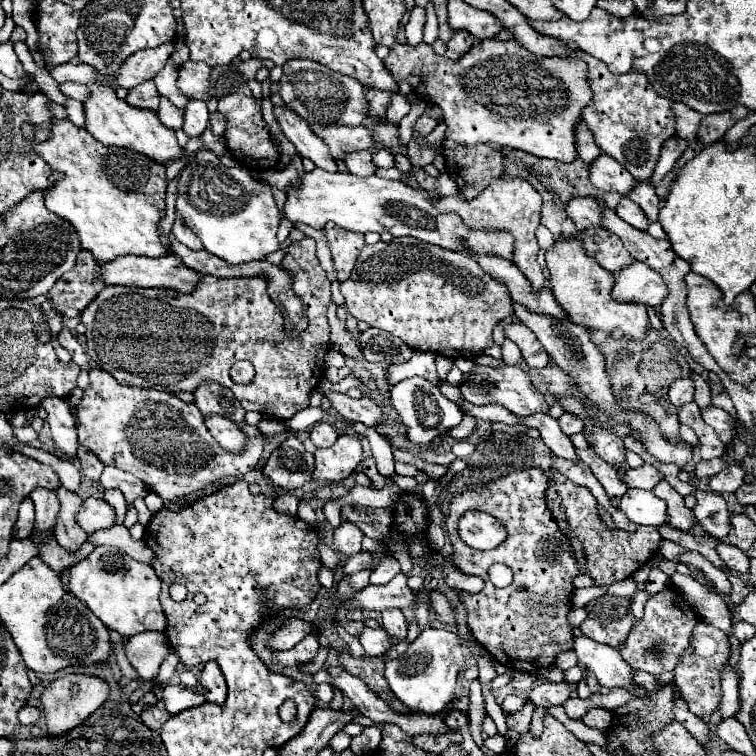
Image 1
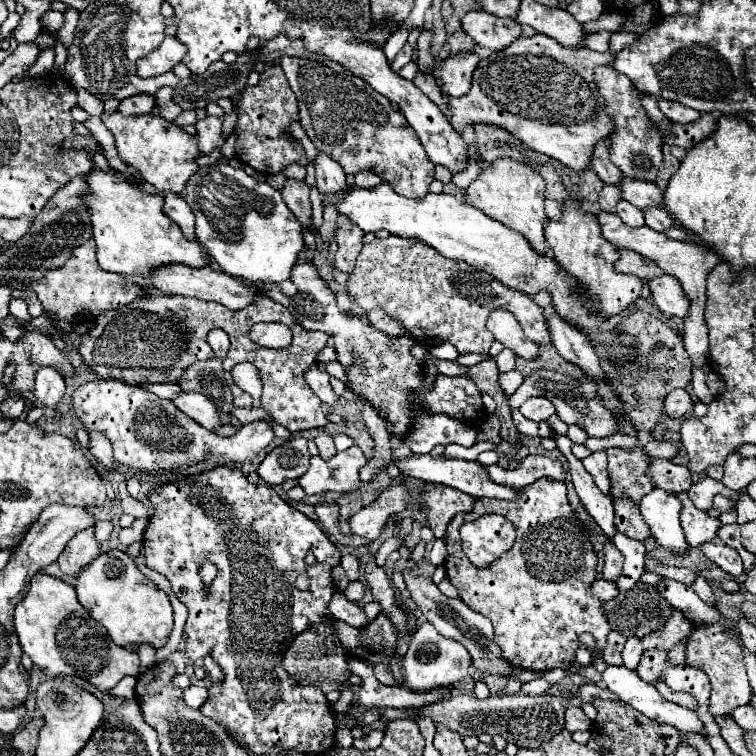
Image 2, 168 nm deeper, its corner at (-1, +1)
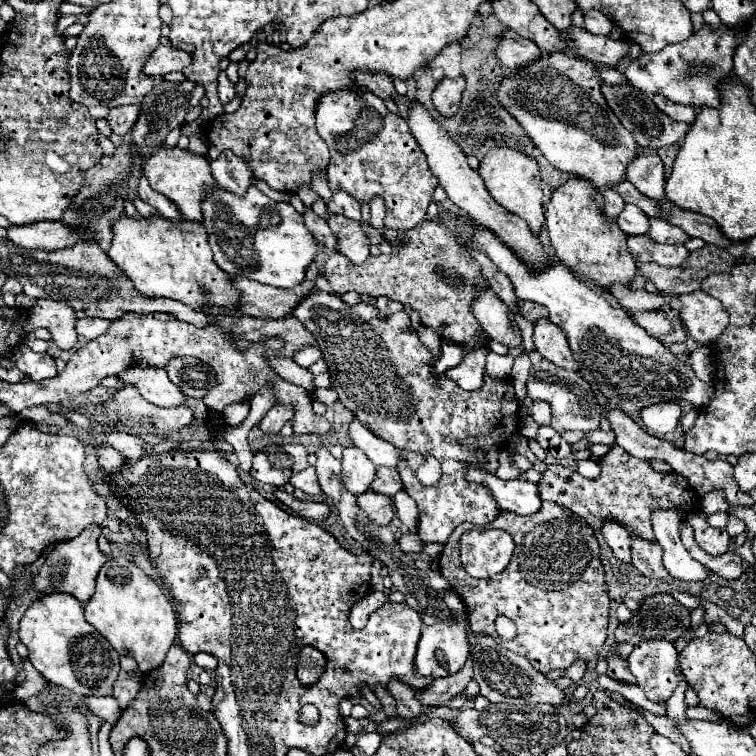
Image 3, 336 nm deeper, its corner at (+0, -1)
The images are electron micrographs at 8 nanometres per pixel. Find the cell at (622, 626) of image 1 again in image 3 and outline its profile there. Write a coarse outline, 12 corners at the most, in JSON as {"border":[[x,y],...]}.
{"border":[[615,645],[607,653],[607,675],[621,683],[637,685],[627,661],[617,657]]}

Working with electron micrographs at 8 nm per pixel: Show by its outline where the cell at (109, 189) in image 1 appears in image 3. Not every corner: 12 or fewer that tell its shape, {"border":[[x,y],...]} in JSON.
{"border":[[121,217],[107,255],[147,297],[235,311],[197,221]]}

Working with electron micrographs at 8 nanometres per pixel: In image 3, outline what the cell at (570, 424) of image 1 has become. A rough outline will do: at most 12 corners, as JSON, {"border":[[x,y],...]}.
{"border":[[593,431],[585,439],[591,443],[615,445],[613,431]]}

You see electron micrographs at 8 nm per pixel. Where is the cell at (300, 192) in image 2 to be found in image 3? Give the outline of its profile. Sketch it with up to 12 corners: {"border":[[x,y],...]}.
{"border":[[307,209],[307,229],[319,243],[337,249],[337,239],[325,219]]}

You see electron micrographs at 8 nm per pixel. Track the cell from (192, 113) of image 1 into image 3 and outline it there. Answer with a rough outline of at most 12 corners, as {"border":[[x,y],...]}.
{"border":[[225,151],[211,163],[215,181],[245,195],[253,185],[249,157]]}

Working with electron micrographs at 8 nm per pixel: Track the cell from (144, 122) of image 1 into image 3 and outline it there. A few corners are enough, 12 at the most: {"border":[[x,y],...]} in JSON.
{"border":[[159,147],[143,163],[155,191],[187,221],[217,187],[203,155]]}

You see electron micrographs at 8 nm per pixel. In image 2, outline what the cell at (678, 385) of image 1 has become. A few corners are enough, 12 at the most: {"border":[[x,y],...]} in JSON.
{"border":[[674,389],[664,399],[670,417],[682,417],[692,409],[686,389]]}

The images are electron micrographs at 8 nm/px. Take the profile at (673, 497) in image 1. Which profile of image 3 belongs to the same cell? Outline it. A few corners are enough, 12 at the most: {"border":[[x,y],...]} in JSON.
{"border":[[705,513],[687,515],[695,541],[709,555],[729,551],[727,531],[707,525]]}

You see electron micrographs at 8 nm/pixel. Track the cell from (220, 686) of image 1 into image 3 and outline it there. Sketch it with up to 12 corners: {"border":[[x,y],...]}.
{"border":[[195,653],[193,663],[205,671],[214,671],[216,657]]}

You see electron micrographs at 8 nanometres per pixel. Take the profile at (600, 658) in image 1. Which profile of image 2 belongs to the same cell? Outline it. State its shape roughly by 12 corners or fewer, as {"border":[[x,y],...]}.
{"border":[[608,665],[602,681],[624,703],[678,731],[702,733],[692,709],[660,697],[634,669]]}

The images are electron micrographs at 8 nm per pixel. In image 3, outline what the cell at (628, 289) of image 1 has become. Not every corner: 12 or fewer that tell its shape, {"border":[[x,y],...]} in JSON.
{"border":[[695,291],[679,297],[689,335],[717,339],[729,315],[719,299]]}

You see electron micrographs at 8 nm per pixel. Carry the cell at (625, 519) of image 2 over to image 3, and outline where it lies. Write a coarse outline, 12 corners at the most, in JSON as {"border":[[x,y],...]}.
{"border":[[633,537],[633,565],[649,579],[669,583],[659,543]]}

